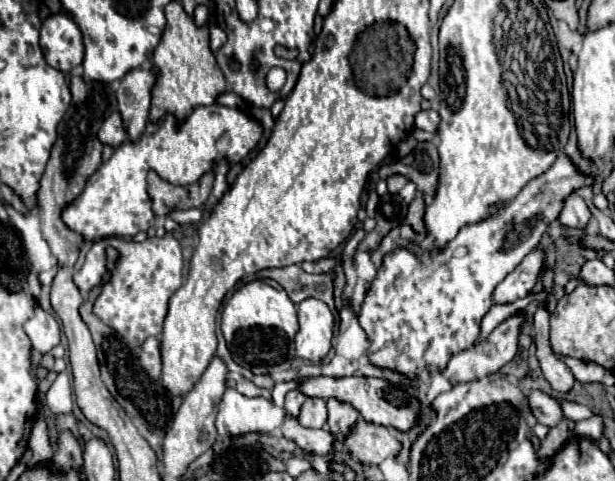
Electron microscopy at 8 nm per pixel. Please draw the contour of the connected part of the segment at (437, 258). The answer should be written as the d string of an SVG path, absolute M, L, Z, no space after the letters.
M561 153L553 167L525 185L525 189L513 199L513 203L497 209L481 223L463 227L455 239L443 251L433 253L431 259L425 259L419 247L415 251L397 249L385 255L383 265L377 271L377 277L371 283L371 291L367 293L359 313L359 323L371 339L371 363L399 371L407 377L415 377L427 365L433 365L441 371L451 355L469 349L479 337L479 323L491 307L493 289L523 261L529 251L539 245L541 235L547 231L549 223L553 223L561 215L565 197L569 197L569 193L573 191L579 191L581 187L591 187L593 181L593 175L583 173L565 153Z

